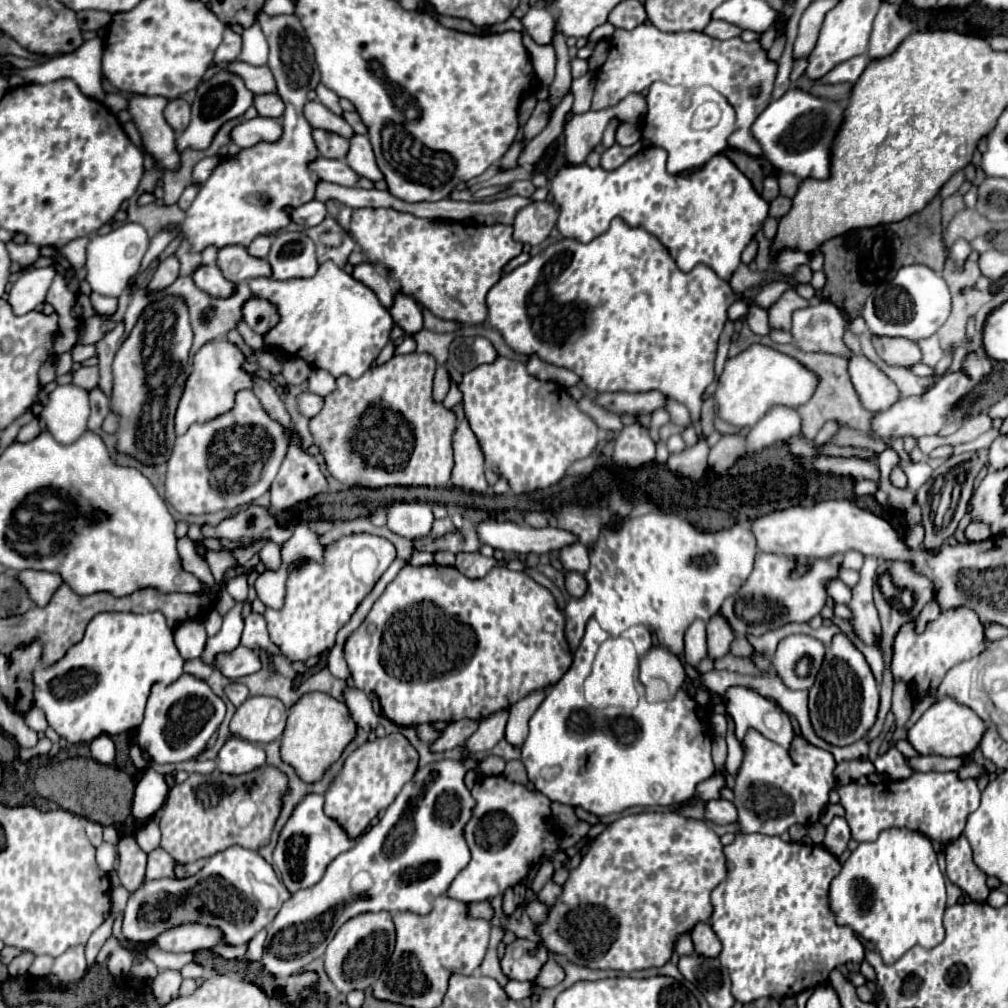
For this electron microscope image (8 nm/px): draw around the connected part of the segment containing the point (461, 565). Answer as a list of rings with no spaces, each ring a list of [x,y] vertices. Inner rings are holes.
[[[477,552],[477,554],[457,554],[455,568],[467,578],[477,580],[477,578],[483,578],[495,564],[497,564],[495,558],[487,558]]]

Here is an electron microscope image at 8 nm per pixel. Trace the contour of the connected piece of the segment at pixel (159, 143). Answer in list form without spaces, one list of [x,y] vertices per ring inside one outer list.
[[[135,96],[129,102],[129,112],[143,136],[143,146],[157,160],[159,168],[177,168],[179,154],[175,150],[175,132],[163,118],[167,98]]]

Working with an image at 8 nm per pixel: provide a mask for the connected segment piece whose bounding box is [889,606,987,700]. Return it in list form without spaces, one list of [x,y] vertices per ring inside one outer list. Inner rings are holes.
[[[949,608],[943,610],[937,620],[927,622],[925,632],[915,630],[915,620],[905,622],[893,640],[893,656],[891,656],[891,674],[895,682],[905,682],[915,688],[917,700],[927,698],[929,694],[937,692],[937,686],[941,684],[941,678],[959,662],[971,660],[979,656],[985,650],[985,624],[979,620],[979,616],[965,608]]]

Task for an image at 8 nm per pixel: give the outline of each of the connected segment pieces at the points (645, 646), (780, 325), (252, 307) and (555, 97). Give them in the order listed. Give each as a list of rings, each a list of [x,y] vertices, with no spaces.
[[[639,624],[639,626],[629,628],[629,630],[627,630],[627,638],[635,644],[635,648],[637,648],[639,656],[643,656],[643,654],[651,648],[651,644],[653,644],[649,628],[647,628],[647,626],[641,626],[641,624]]]
[[[793,288],[787,290],[771,308],[769,308],[769,326],[775,330],[791,330],[791,316],[799,308],[807,308],[809,302],[801,298]]]
[[[251,294],[251,298],[245,300],[245,304],[241,306],[241,314],[243,314],[243,320],[257,334],[265,334],[279,320],[273,304],[269,304],[267,300],[263,300],[263,298],[255,296],[255,294]]]
[[[557,32],[555,40],[553,40],[553,48],[557,52],[557,74],[555,80],[551,82],[551,102],[559,104],[561,98],[569,92],[571,88],[571,66],[569,66],[569,54],[567,54],[567,46],[565,46],[565,36],[561,32]]]

